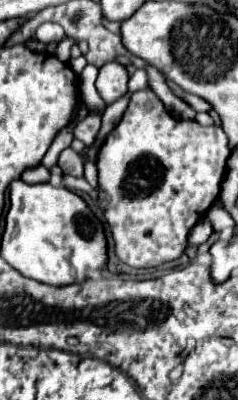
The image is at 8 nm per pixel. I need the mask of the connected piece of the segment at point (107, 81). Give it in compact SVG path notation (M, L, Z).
M111 61L99 69L97 91L103 97L103 101L109 105L127 93L127 81L129 81L129 75L125 67L117 61Z

